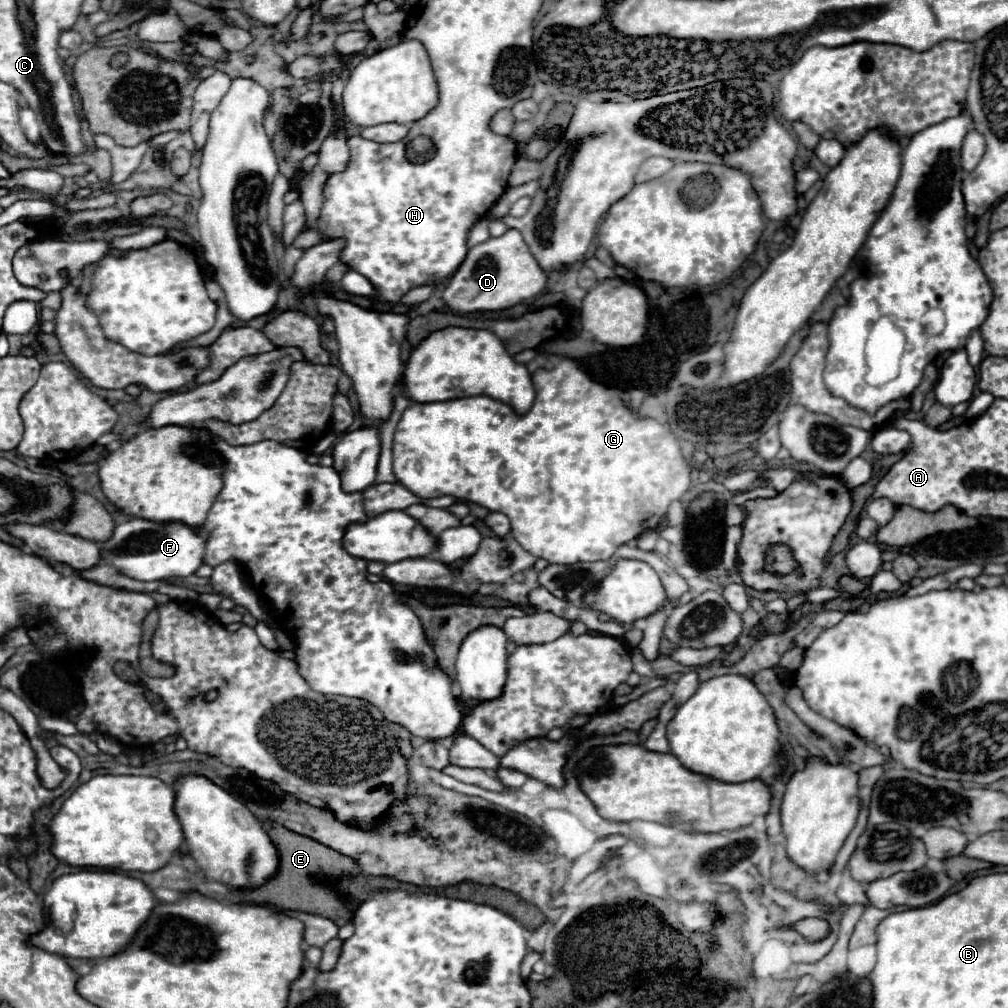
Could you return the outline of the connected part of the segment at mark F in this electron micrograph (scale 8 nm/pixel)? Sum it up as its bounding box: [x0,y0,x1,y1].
[99,518,207,580]

